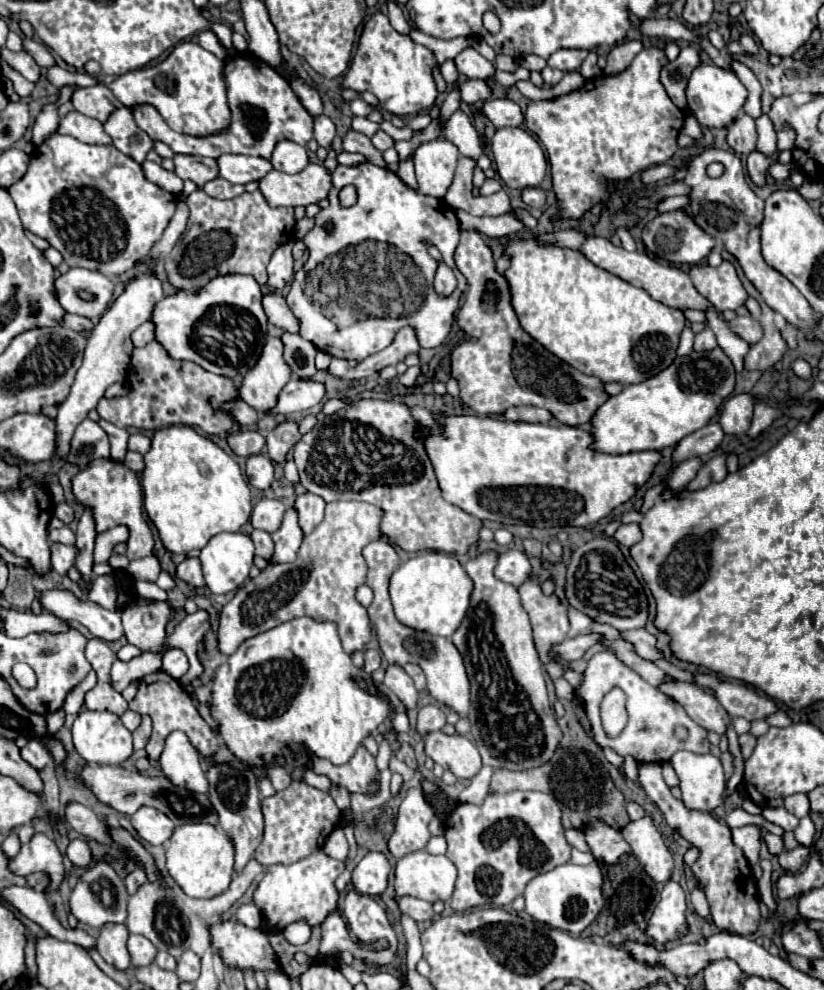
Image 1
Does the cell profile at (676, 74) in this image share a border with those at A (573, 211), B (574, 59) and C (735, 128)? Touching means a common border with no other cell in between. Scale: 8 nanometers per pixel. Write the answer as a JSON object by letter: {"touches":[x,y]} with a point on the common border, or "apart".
{"A":{"touches":[665,89]},"B":"apart","C":"apart"}

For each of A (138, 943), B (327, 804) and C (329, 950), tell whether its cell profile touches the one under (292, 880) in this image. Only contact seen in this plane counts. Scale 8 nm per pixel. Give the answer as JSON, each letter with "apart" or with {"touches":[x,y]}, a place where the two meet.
{"A":"apart","B":{"touches":[295,861]},"C":{"touches":[328,914]}}

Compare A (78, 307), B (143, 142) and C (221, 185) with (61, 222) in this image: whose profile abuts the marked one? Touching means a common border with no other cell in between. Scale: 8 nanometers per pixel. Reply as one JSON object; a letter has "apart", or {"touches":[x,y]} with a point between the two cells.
{"A":{"touches":[93,269]},"B":{"touches":[125,154]},"C":"apart"}

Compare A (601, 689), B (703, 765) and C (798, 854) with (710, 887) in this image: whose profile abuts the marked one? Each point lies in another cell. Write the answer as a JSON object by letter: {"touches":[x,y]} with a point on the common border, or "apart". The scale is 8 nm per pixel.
{"A":{"touches":[650,763]},"B":{"touches":[694,808]},"C":"apart"}

